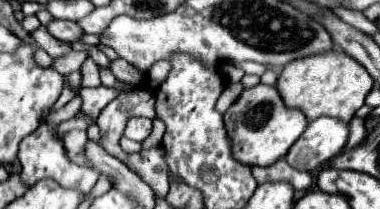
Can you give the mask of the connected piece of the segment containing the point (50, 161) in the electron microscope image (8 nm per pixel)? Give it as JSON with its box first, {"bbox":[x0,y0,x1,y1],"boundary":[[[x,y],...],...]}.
{"bbox":[19,107,91,193],"boundary":[[[51,107],[45,117],[41,119],[41,125],[35,129],[35,133],[27,135],[25,141],[21,141],[21,147],[19,147],[19,161],[23,165],[23,171],[21,171],[21,179],[27,187],[33,187],[37,181],[45,179],[45,177],[51,177],[55,179],[57,183],[61,183],[63,187],[73,187],[73,189],[79,189],[81,193],[89,193],[91,191],[91,185],[89,185],[89,169],[87,167],[79,167],[75,165],[69,155],[67,155],[67,149],[65,149],[65,143],[63,143],[63,135],[65,133],[59,133],[57,131],[57,125],[49,125],[47,123],[47,117],[55,113],[55,107]]]}

